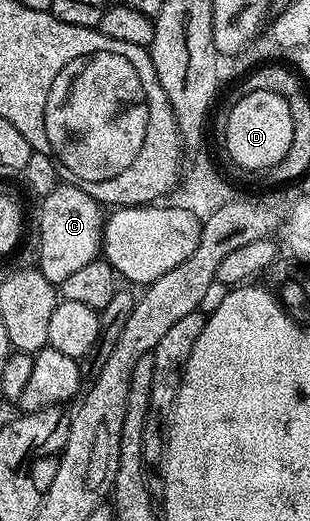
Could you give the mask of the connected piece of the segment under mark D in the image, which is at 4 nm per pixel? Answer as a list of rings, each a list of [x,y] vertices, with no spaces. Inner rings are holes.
[[[280,93],[238,95],[226,115],[226,151],[230,159],[247,173],[266,171],[284,158],[292,146],[292,111],[289,101]]]

